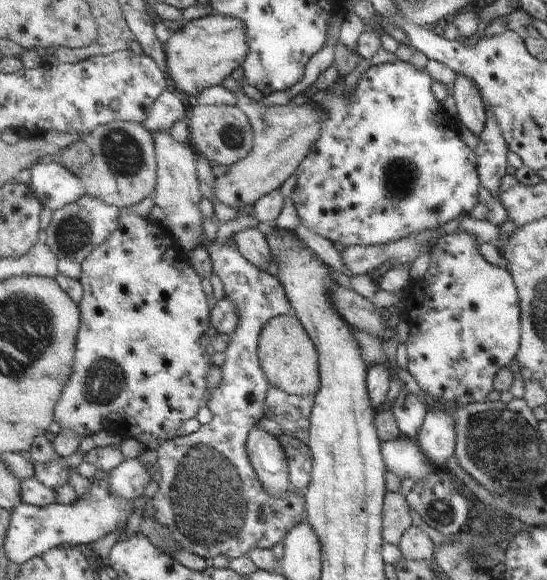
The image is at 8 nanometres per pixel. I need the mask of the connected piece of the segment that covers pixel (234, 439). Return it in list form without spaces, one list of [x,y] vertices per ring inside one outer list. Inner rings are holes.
[[[203,234],[203,245],[212,262],[214,274],[222,281],[224,294],[233,302],[239,314],[239,328],[230,336],[230,343],[224,351],[225,360],[220,367],[222,382],[210,391],[208,408],[212,412],[212,419],[202,425],[196,433],[181,435],[173,440],[163,442],[159,448],[157,463],[160,468],[161,480],[159,492],[150,501],[147,501],[142,516],[153,518],[159,524],[167,526],[175,540],[186,550],[201,558],[210,561],[215,556],[225,556],[228,560],[235,560],[247,556],[253,548],[269,549],[277,544],[284,544],[291,526],[285,524],[285,518],[281,512],[277,512],[275,504],[285,502],[297,502],[299,504],[299,523],[308,523],[306,496],[297,495],[291,489],[283,498],[273,498],[261,484],[252,465],[252,459],[248,453],[249,433],[259,424],[261,418],[265,418],[265,400],[269,392],[270,382],[261,368],[258,354],[258,342],[265,325],[272,318],[293,314],[294,310],[286,294],[286,290],[280,279],[262,271],[258,266],[249,262],[237,248],[235,248],[235,236],[231,236],[227,242],[219,242],[216,239],[209,241]]]

